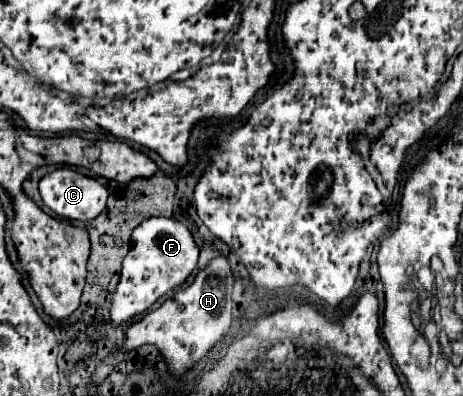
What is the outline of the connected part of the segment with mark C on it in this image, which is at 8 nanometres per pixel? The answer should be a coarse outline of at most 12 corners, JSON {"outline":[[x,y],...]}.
{"outline":[[67,169],[39,181],[45,207],[69,221],[91,221],[107,189]]}

